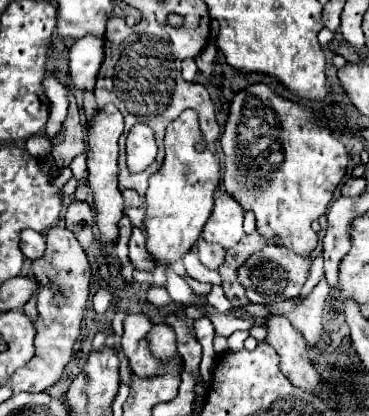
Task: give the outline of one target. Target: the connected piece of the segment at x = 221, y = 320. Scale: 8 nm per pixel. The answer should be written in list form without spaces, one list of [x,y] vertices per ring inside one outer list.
[[[207,306],[207,310],[209,310],[209,314],[207,314],[207,318],[213,322],[213,326],[215,326],[215,336],[225,336],[225,338],[229,338],[235,330],[249,330],[249,328],[253,328],[255,326],[255,322],[253,320],[239,320],[239,318],[235,318],[233,314],[221,314],[221,312],[217,312],[215,308],[211,308],[211,306]]]

